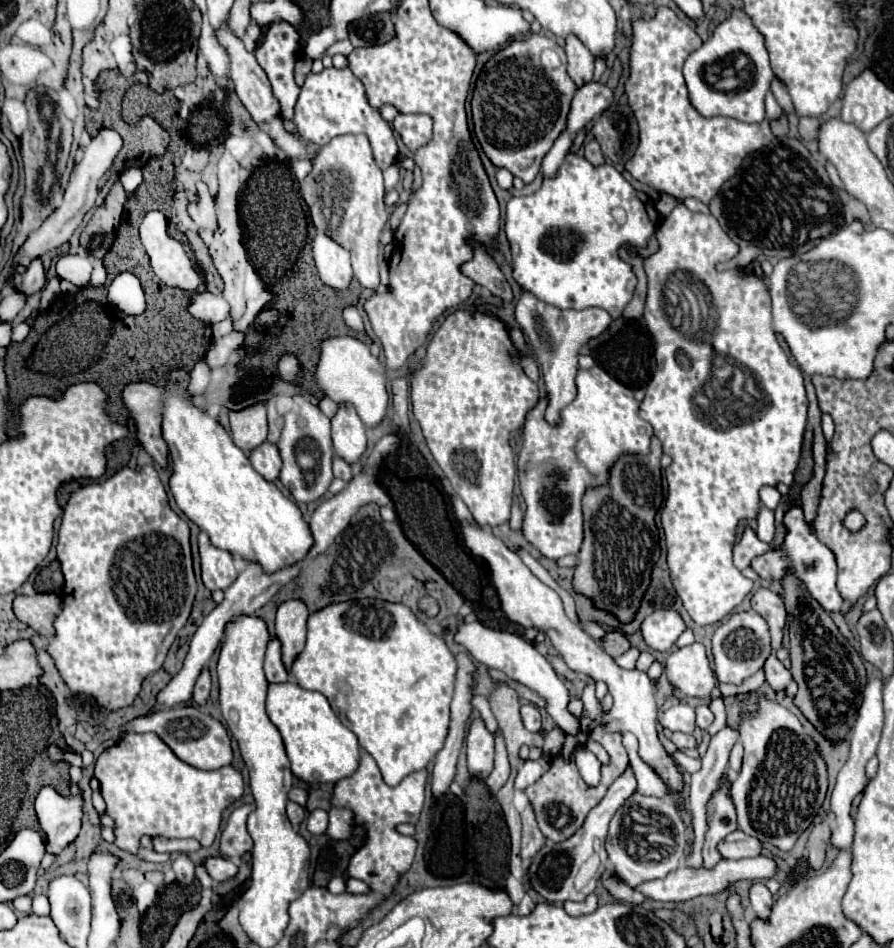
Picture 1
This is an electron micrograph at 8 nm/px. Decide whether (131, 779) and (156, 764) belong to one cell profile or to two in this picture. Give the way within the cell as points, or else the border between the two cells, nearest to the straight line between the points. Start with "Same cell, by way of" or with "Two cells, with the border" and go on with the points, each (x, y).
Same cell, by way of (138, 765)

